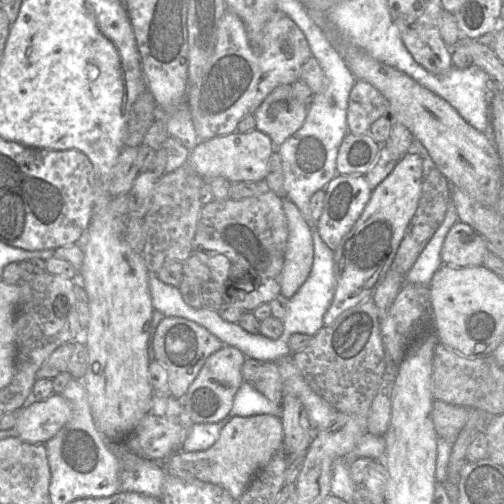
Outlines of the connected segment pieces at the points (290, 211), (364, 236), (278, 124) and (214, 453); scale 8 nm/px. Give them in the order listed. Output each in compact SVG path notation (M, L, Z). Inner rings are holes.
M286 197L282 199L282 207L288 224L288 239L280 279L280 294L290 299L300 289L311 272L314 259L314 245L311 229L296 205Z
M407 152L391 173L372 190L360 217L333 251L336 285L332 302L323 317L324 326L331 326L343 312L372 296L389 270L406 228L417 209L422 181L420 156Z
M279 85L264 99L254 112L255 128L268 135L273 145L278 147L302 127L307 113L308 107L294 97L292 85Z
M268 414L232 418L221 430L215 444L204 451L177 451L161 461L164 472L187 482L204 482L221 486L239 500L256 472L283 449L280 417Z

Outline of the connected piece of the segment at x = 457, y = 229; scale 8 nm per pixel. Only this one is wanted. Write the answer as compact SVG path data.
M458 221L446 234L440 256L444 265L479 266L483 265L487 251L484 238L468 224Z

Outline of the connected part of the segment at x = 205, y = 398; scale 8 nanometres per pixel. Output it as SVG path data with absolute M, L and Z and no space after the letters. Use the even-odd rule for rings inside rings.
M223 345L206 359L197 377L181 399L194 424L217 423L228 415L232 408L234 396L244 381L241 368L245 359L246 356L239 349L229 345Z

